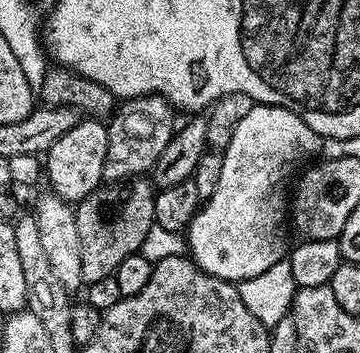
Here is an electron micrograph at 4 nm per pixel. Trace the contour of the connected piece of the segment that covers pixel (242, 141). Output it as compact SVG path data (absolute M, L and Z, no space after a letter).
M256 105L250 109L241 118L240 123L236 125L235 132L232 133L231 143L221 152L223 165L221 166L221 176L220 181L217 182L216 191L209 200L201 204L188 228L188 255L189 258L193 259L195 265L200 269L204 269L204 273L208 273L212 277L227 279L228 282L237 285L243 283L248 277L257 277L259 273L264 273L264 269L272 269L272 265L283 262L288 255L288 242L286 243L286 227L288 231L288 187L286 191L286 182L289 181L290 174L294 170L297 172L303 164L313 160L321 152L323 140L323 136L317 135L295 111L289 111L283 107L268 107L265 105Z

